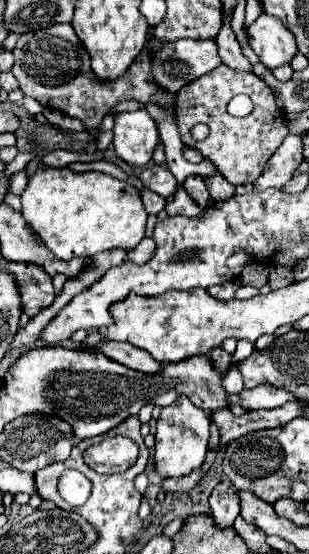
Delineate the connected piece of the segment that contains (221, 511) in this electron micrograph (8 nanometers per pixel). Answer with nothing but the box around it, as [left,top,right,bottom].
[209,480,241,528]

